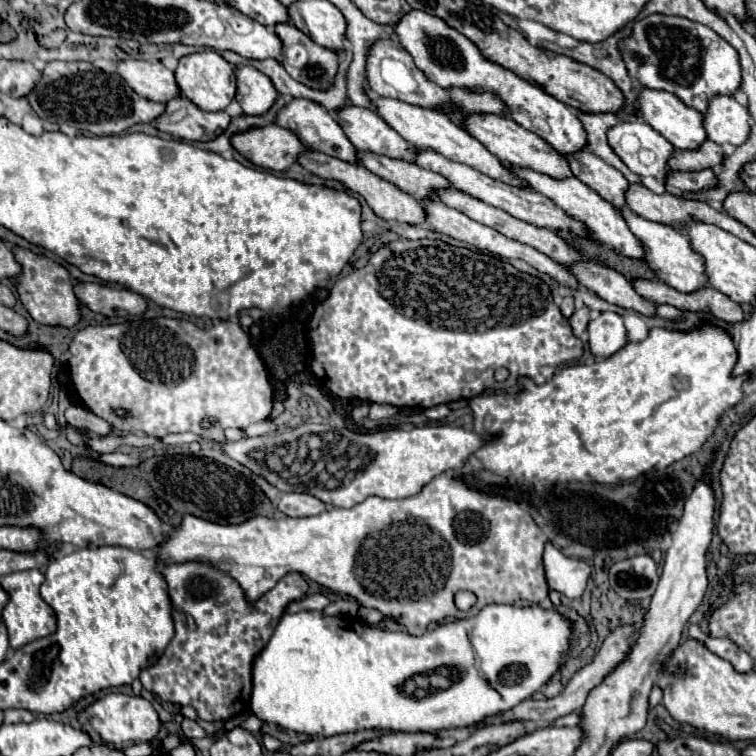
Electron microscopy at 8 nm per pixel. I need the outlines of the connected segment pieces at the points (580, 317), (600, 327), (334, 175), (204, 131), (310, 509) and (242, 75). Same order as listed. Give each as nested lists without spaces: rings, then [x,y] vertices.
[[[587,307],[575,309],[575,313],[573,313],[571,319],[569,319],[569,325],[571,325],[575,337],[581,337],[581,333],[587,329],[589,319],[591,319],[591,317],[589,317],[589,309],[587,309]]]
[[[601,313],[589,323],[589,349],[595,357],[611,357],[625,345],[627,333],[623,317],[617,313]]]
[[[305,151],[301,157],[299,157],[299,163],[301,167],[305,167],[307,171],[319,175],[321,179],[331,179],[331,181],[337,181],[341,185],[345,185],[349,191],[353,193],[359,193],[367,205],[373,209],[373,213],[385,221],[395,221],[395,223],[407,223],[407,225],[423,225],[425,223],[425,207],[413,199],[411,195],[403,193],[401,189],[397,189],[395,185],[389,185],[389,181],[381,181],[381,177],[377,177],[375,173],[369,173],[369,169],[365,167],[357,167],[357,165],[349,165],[341,159],[335,159],[335,157],[329,157],[325,153],[319,153],[319,151]]]
[[[187,97],[171,99],[165,113],[157,119],[161,131],[167,131],[183,141],[213,141],[227,129],[229,123],[231,117],[225,111],[201,111]]]
[[[283,493],[277,509],[287,517],[311,517],[325,511],[325,503],[305,493]]]
[[[251,65],[237,67],[235,75],[237,75],[237,97],[235,99],[241,103],[245,115],[265,115],[279,97],[269,77],[265,77]]]

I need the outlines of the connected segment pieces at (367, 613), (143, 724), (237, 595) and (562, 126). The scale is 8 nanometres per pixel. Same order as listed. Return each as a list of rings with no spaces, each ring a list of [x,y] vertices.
[[[360,607],[358,610],[358,617],[364,623],[369,625],[377,624],[385,619],[385,616],[378,610]]]
[[[109,693],[103,699],[89,705],[85,711],[79,713],[79,723],[81,729],[89,733],[93,741],[101,741],[105,745],[115,745],[115,747],[129,747],[137,743],[155,741],[161,731],[161,721],[153,705],[143,697],[123,695],[123,693]]]
[[[189,561],[189,563],[181,563],[181,565],[167,565],[161,569],[161,573],[167,581],[169,599],[173,605],[175,637],[169,641],[165,651],[157,655],[155,663],[151,667],[147,667],[145,671],[141,671],[139,679],[147,691],[159,695],[163,701],[171,701],[177,705],[189,705],[197,711],[197,715],[203,721],[225,723],[233,717],[233,701],[235,701],[235,715],[243,713],[249,707],[251,685],[253,685],[251,683],[253,661],[259,655],[259,651],[267,645],[281,615],[287,609],[287,605],[307,597],[309,585],[301,573],[289,573],[269,593],[265,593],[255,605],[251,605],[245,601],[237,581],[233,581],[225,573],[213,569],[205,563]]]
[[[409,9],[409,13],[395,25],[397,41],[411,53],[415,65],[441,87],[467,87],[473,91],[497,93],[511,111],[511,119],[525,129],[543,137],[559,153],[577,153],[587,145],[587,133],[575,109],[549,97],[543,89],[537,89],[529,81],[517,77],[515,73],[487,61],[479,49],[459,31],[451,29],[443,19],[429,15],[425,11]]]

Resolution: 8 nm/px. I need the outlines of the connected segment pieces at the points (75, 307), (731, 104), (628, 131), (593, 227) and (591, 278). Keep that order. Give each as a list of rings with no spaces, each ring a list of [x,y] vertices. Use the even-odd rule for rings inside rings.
[[[15,247],[15,259],[23,265],[23,273],[17,279],[17,291],[29,315],[43,325],[75,327],[81,319],[81,311],[79,311],[79,301],[73,289],[75,285],[73,275],[63,265],[47,259],[45,255],[35,255],[21,247]]]
[[[717,95],[709,101],[705,113],[707,137],[719,145],[739,147],[749,139],[749,109],[739,105],[733,97]]]
[[[641,119],[613,127],[609,131],[609,145],[623,159],[623,163],[641,177],[655,177],[657,181],[665,183],[665,177],[669,177],[669,173],[671,173],[667,161],[673,155],[673,145],[669,145],[669,141],[665,141],[665,137],[661,137],[661,133],[657,133],[651,125],[647,125]]]
[[[513,167],[513,173],[521,179],[527,179],[527,183],[531,185],[533,191],[549,197],[553,203],[557,203],[565,213],[569,213],[571,217],[575,217],[577,221],[581,221],[597,241],[611,245],[617,253],[631,257],[631,259],[639,259],[645,261],[645,249],[641,249],[641,241],[637,241],[637,237],[633,237],[633,233],[629,233],[629,225],[625,225],[625,217],[621,217],[621,213],[617,213],[617,207],[611,205],[609,201],[605,201],[595,189],[589,189],[589,185],[577,181],[575,177],[569,179],[553,179],[549,175],[543,173],[535,173],[531,169],[523,169],[523,167]]]
[[[581,263],[581,265],[573,265],[569,267],[569,271],[591,291],[595,291],[601,299],[619,305],[623,309],[631,309],[637,311],[645,317],[655,317],[657,309],[655,305],[651,305],[649,301],[645,301],[635,289],[633,285],[617,271],[597,265],[597,263]]]

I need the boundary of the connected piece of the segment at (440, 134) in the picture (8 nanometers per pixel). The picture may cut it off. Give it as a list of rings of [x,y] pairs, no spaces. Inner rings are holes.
[[[377,97],[373,99],[373,105],[377,107],[377,115],[391,125],[411,147],[415,149],[431,149],[435,153],[441,153],[443,157],[449,157],[449,161],[457,161],[463,165],[469,165],[481,173],[485,173],[487,177],[505,181],[507,185],[513,187],[521,187],[521,189],[529,189],[529,185],[525,185],[525,181],[517,181],[517,177],[513,177],[513,173],[509,173],[509,169],[505,169],[505,163],[499,161],[497,157],[493,157],[493,153],[489,153],[485,149],[485,145],[481,145],[475,137],[469,137],[469,133],[465,133],[465,129],[453,125],[447,115],[435,111],[435,109],[423,109],[417,105],[409,105],[403,103],[399,99],[385,99],[385,97]]]

